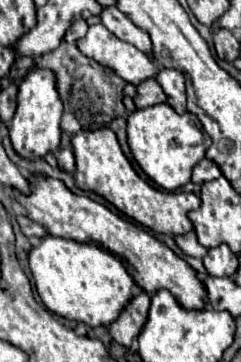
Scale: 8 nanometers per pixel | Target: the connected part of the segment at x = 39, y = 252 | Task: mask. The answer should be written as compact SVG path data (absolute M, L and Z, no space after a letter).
M46 234L40 238L40 244L30 250L30 270L36 290L50 312L88 326L112 324L134 296L132 288L136 282L122 260L94 244L80 244L70 238Z

